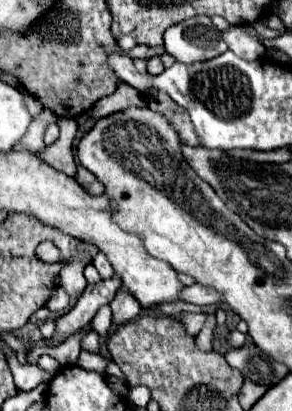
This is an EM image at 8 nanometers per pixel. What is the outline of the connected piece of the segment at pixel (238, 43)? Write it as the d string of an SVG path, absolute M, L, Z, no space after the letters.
M232 25L230 29L226 29L222 37L228 43L230 51L234 51L238 57L246 57L248 61L254 61L256 57L262 57L266 53L266 47L240 25Z

